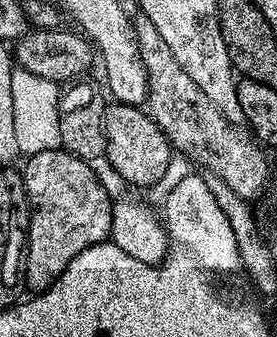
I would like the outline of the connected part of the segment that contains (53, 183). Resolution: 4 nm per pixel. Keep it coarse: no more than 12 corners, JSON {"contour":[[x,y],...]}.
{"contour":[[59,147],[26,157],[24,285],[109,238],[112,196]]}

